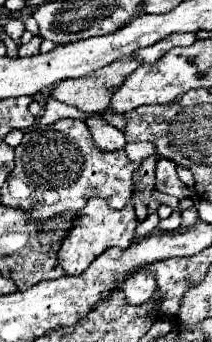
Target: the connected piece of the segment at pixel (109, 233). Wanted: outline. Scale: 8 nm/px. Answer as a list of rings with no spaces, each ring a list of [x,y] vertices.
[[[91,198],[91,202],[87,202],[87,206],[79,210],[73,228],[59,250],[59,264],[63,266],[65,274],[81,274],[107,248],[111,246],[127,248],[135,238],[135,226],[137,226],[137,218],[133,208],[133,198],[121,210],[113,210],[107,202],[103,202],[103,198]]]

